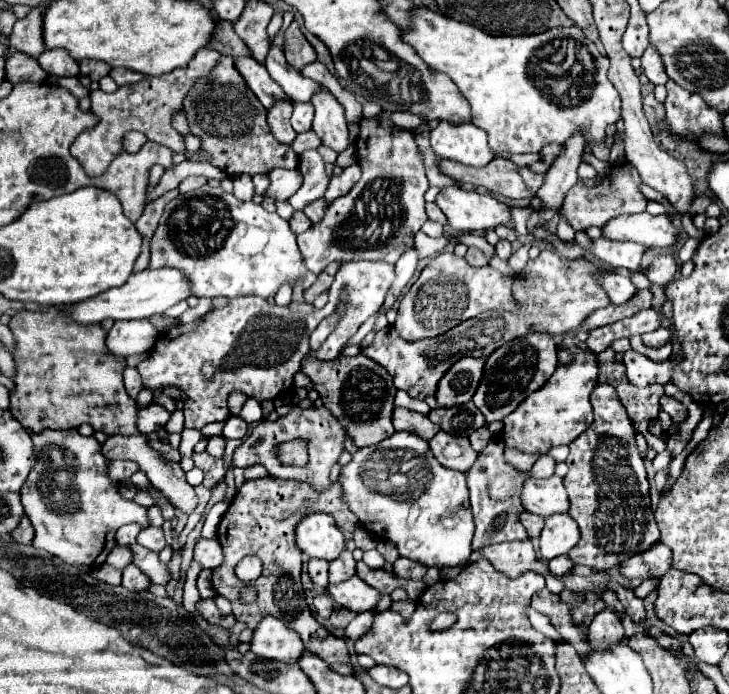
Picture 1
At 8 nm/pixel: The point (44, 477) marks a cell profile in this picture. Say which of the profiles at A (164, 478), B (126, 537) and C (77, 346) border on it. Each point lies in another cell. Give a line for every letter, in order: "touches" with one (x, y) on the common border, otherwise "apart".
A: touches (103, 453)
B: touches (124, 525)
C: touches (54, 429)

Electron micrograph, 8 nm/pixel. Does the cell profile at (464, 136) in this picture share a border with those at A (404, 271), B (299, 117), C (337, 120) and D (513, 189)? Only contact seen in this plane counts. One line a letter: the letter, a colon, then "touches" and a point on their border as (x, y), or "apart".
A: apart
B: apart
C: apart
D: touches (466, 165)

